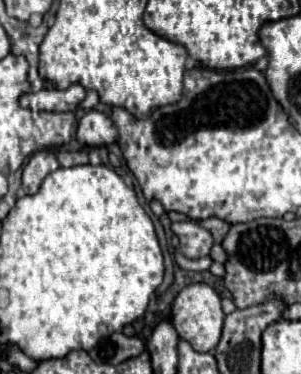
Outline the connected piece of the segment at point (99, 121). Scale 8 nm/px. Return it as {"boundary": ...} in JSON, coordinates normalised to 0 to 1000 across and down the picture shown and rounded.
{"boundary":[[[296,294],[262,321],[256,342],[256,380],[282,390],[369,390],[395,369],[389,337],[369,326],[369,316],[342,299]]]}

